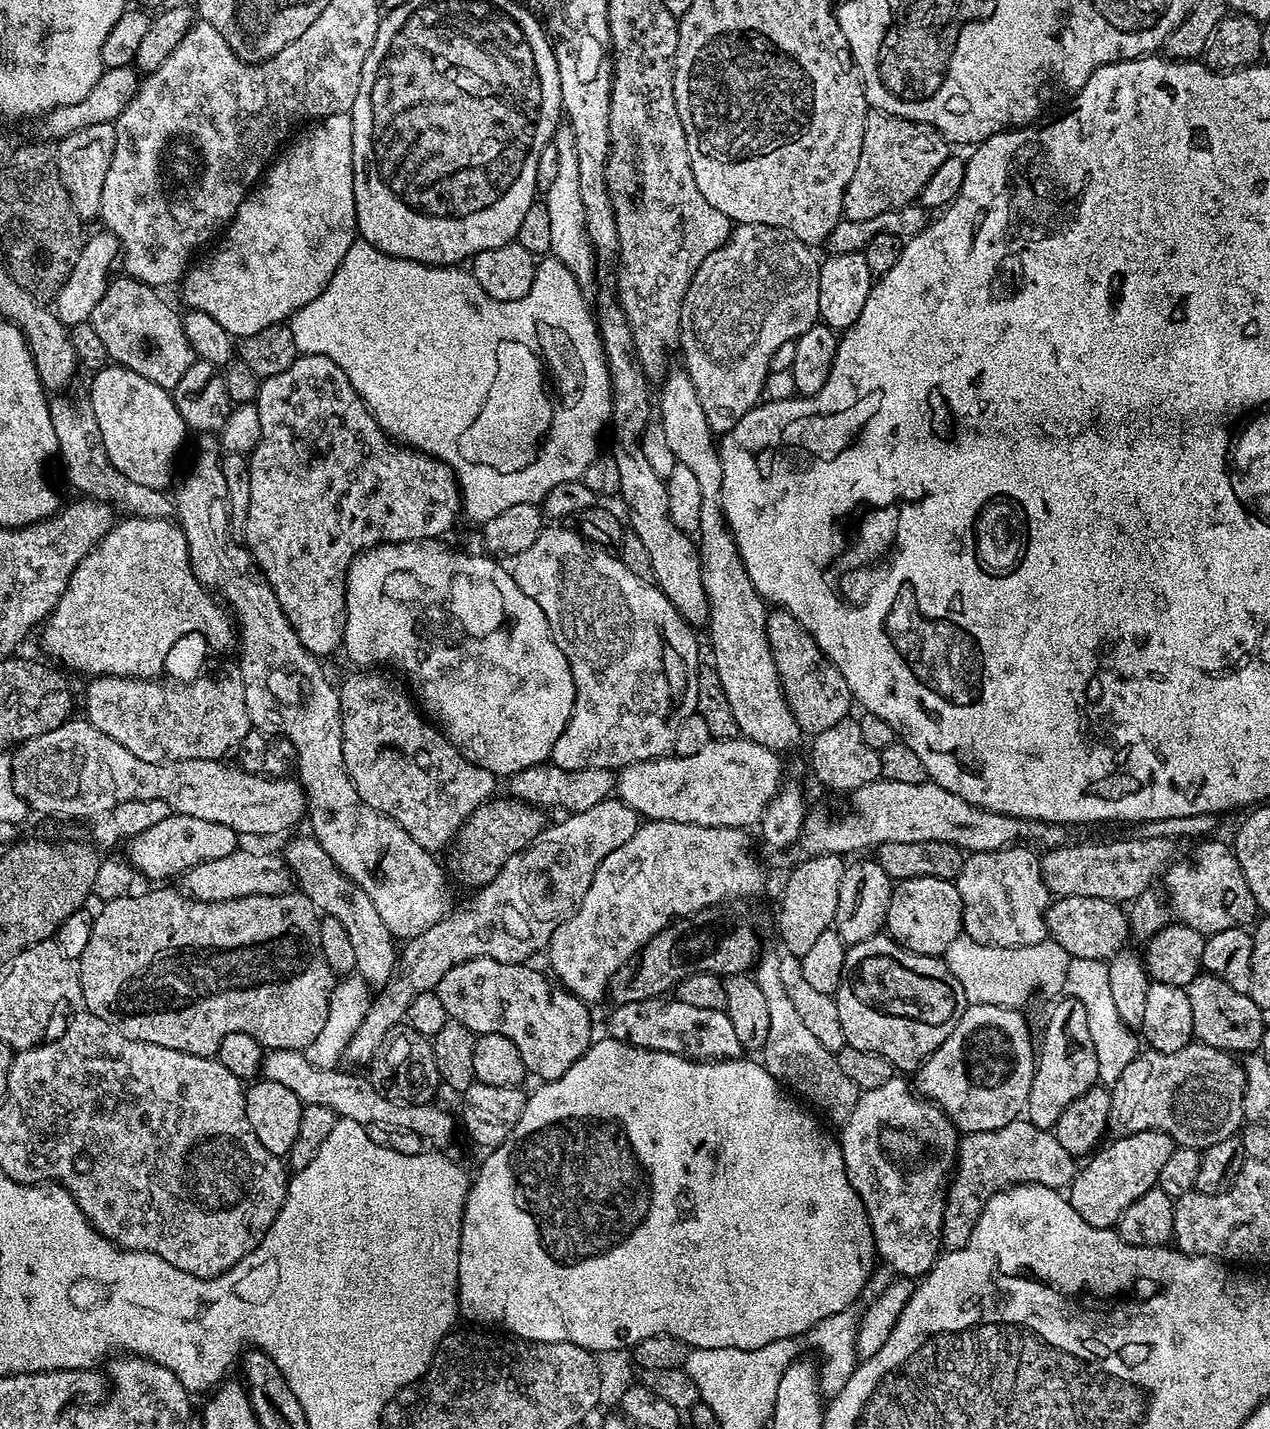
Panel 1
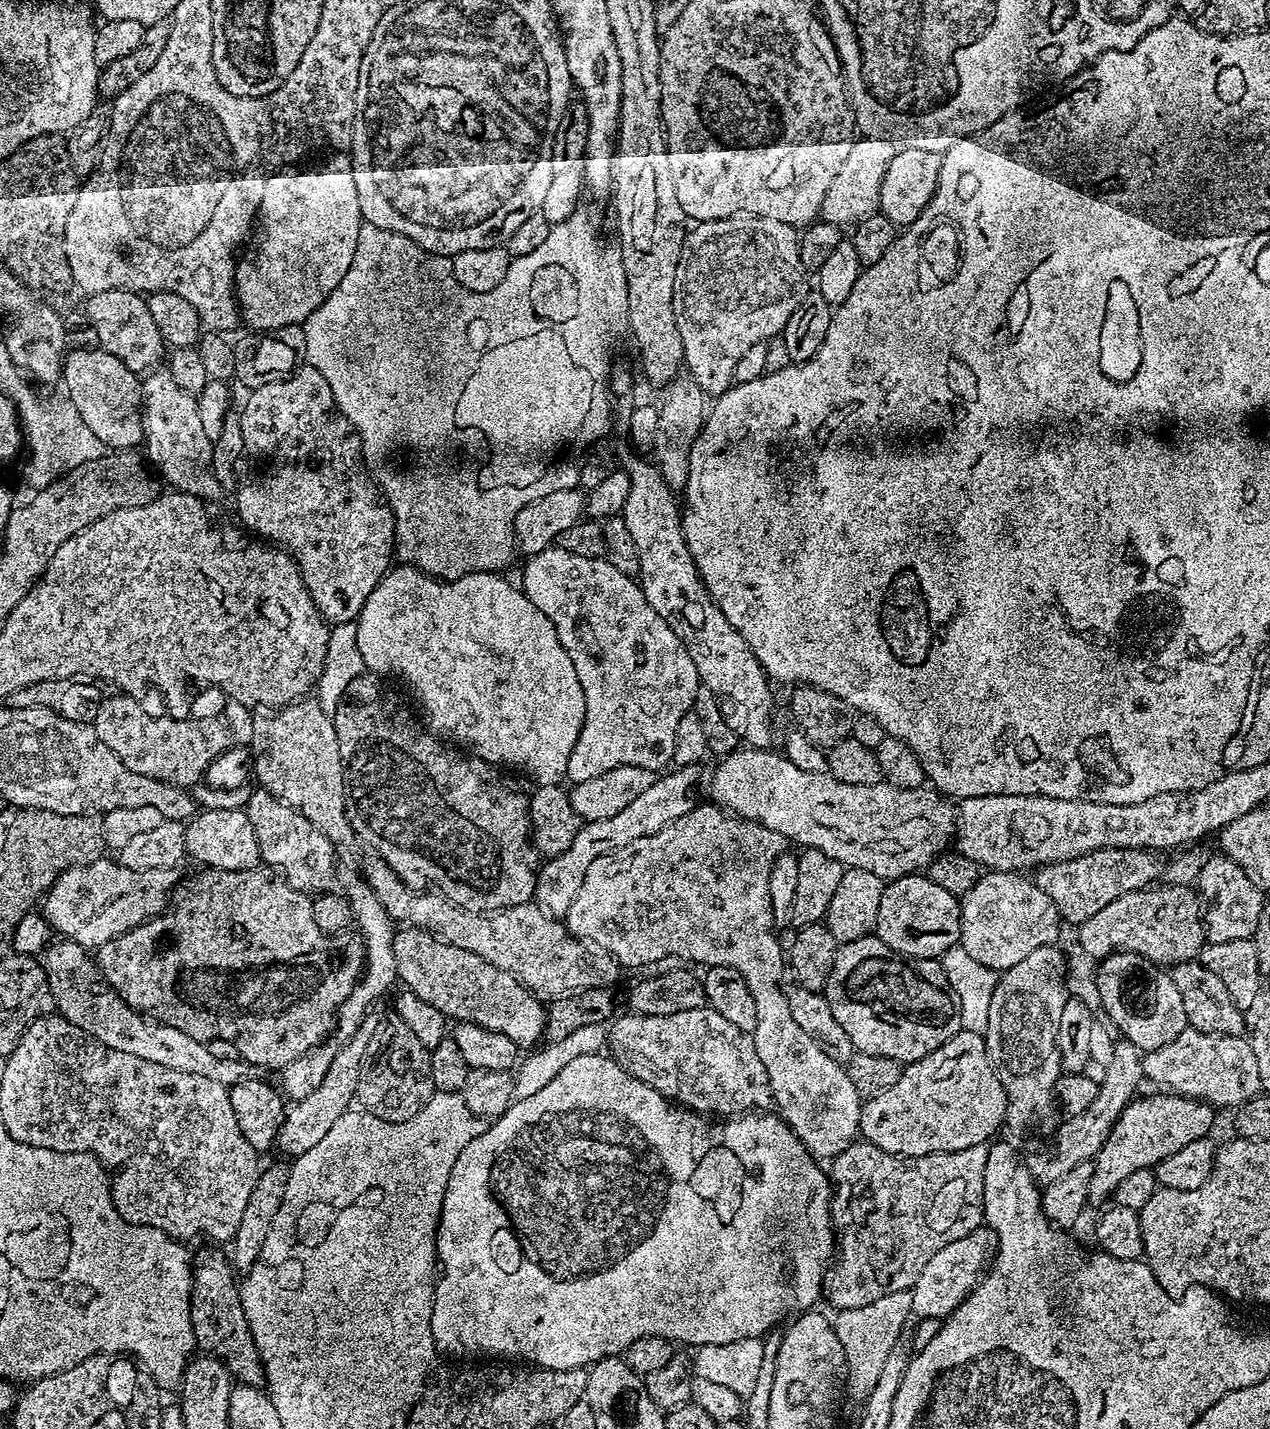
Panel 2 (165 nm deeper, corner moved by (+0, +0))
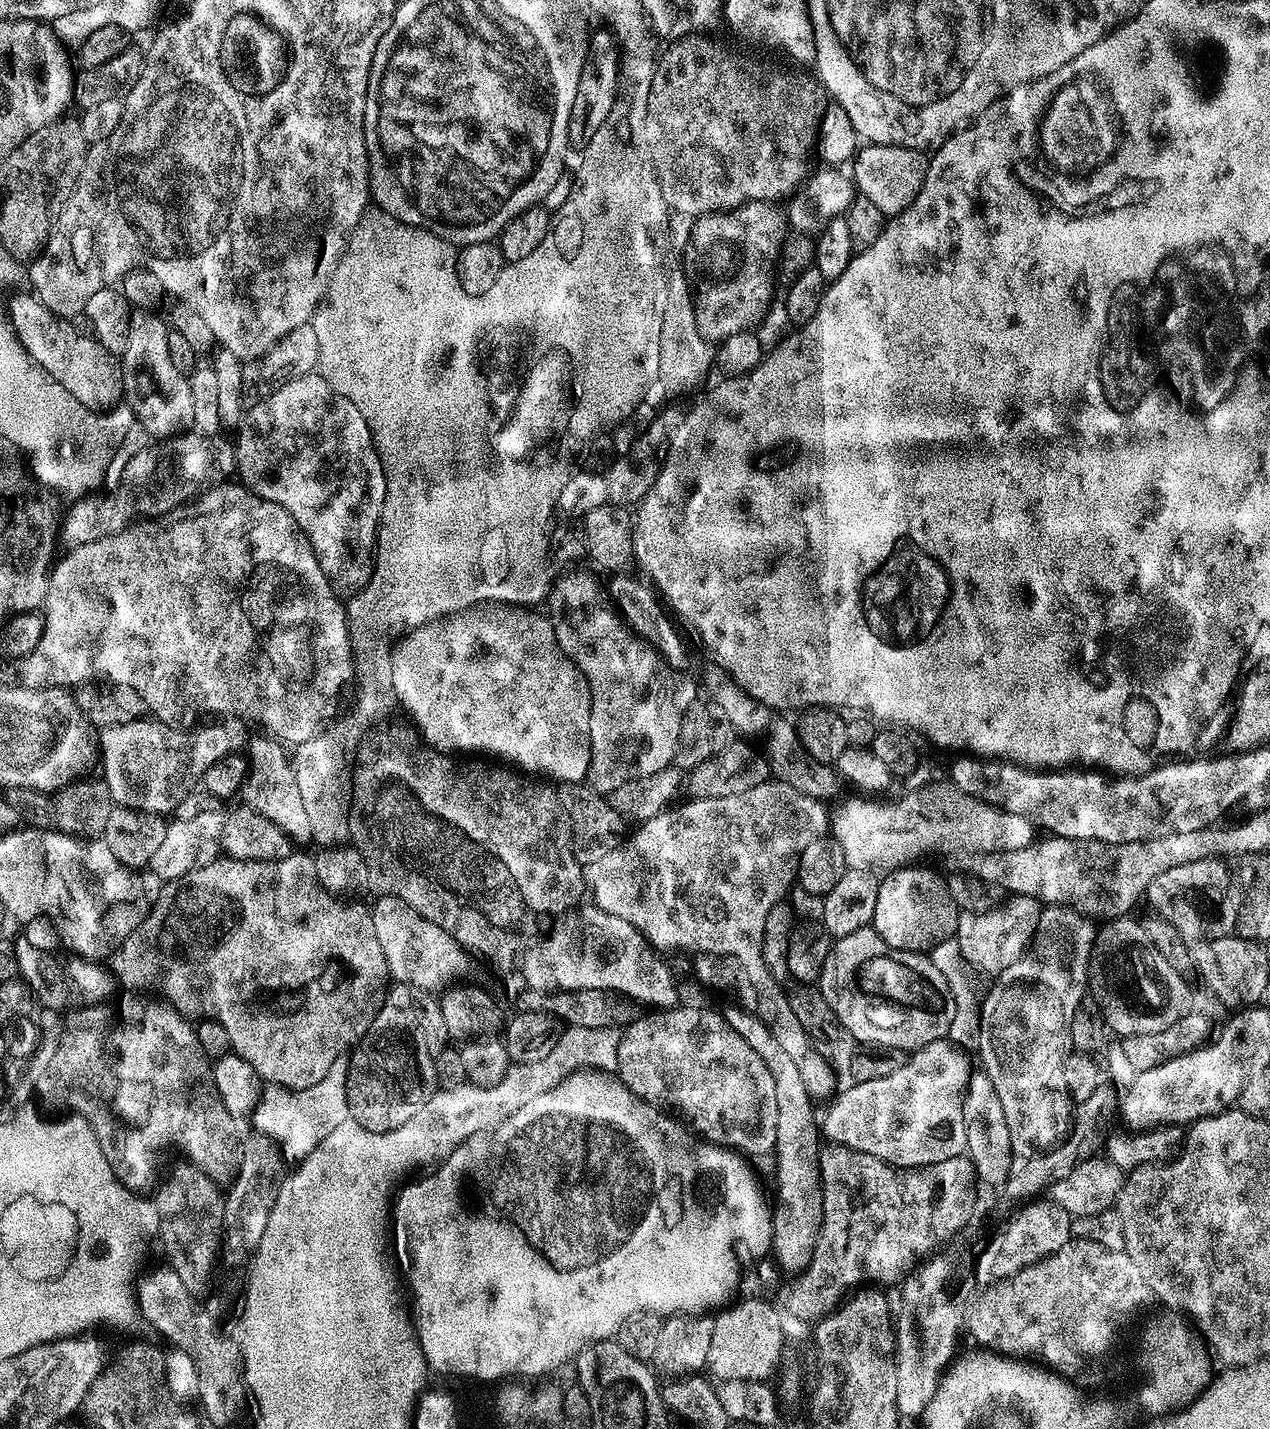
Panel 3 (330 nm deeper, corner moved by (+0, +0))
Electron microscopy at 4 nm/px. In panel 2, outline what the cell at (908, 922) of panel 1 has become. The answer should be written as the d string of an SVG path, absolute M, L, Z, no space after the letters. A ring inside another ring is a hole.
M927 875L900 876L885 883L874 932L898 954L935 960L946 950L959 945L960 901L950 894L950 890L942 890L938 882L928 879Z

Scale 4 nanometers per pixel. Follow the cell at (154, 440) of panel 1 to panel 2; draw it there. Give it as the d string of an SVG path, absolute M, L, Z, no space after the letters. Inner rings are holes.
M72 348L64 357L62 388L68 391L67 403L78 410L82 422L98 434L100 441L112 450L132 450L144 439L142 384L114 354L103 348Z

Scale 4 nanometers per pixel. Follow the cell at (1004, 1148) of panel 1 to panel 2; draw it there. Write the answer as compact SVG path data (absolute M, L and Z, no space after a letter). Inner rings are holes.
M853 1142L846 1146L832 1161L830 1161L830 1183L832 1186L832 1227L836 1233L836 1250L834 1263L824 1274L822 1296L833 1304L833 1309L861 1308L874 1298L882 1298L886 1294L898 1294L911 1290L918 1281L919 1272L926 1266L926 1262L937 1254L938 1250L955 1242L958 1238L964 1238L975 1228L982 1224L982 1193L984 1191L984 1171L986 1170L986 1154L988 1144L978 1146L966 1146L966 1150L954 1150L953 1152L935 1152L934 1154L922 1154L921 1156L891 1156L888 1152L878 1150L878 1146L867 1142Z

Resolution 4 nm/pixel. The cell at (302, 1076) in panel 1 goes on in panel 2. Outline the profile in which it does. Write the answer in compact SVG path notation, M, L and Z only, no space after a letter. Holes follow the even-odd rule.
M67 938L53 939L42 956L45 972L48 974L48 989L54 1008L65 1020L86 1030L98 1042L110 1046L110 1050L122 1050L122 1054L134 1054L134 1058L146 1058L146 1062L158 1062L158 1066L170 1066L170 1070L186 1070L187 1073L202 1074L214 1078L214 1082L225 1086L237 1084L240 1080L255 1077L257 1065L248 1060L218 1058L210 1054L207 1043L190 1038L178 1026L170 1026L161 1020L139 1012L124 1001L108 985L100 965L78 942Z

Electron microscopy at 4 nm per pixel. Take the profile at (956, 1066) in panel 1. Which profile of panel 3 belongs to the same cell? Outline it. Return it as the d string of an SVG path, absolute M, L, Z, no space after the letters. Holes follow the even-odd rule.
M947 1039L917 1048L905 1059L902 1070L894 1070L887 1078L874 1078L874 1082L849 1083L844 1093L835 1097L836 1102L822 1116L822 1132L831 1143L845 1144L859 1152L870 1154L894 1168L921 1168L946 1158L965 1155L968 1143L964 1119L964 1101L968 1094L968 1060L963 1051Z

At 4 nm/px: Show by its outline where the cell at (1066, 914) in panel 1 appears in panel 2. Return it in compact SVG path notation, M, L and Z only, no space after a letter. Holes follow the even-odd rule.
M1165 883L1140 888L1136 892L1127 892L1114 898L1114 902L1110 902L1110 906L1102 906L1102 910L1094 914L1094 918L1086 918L1086 922L1078 926L1078 932L1080 932L1080 948L1088 956L1103 958L1111 954L1113 950L1137 952L1150 962L1161 966L1171 966L1197 959L1206 943L1204 910L1197 889L1192 886Z

